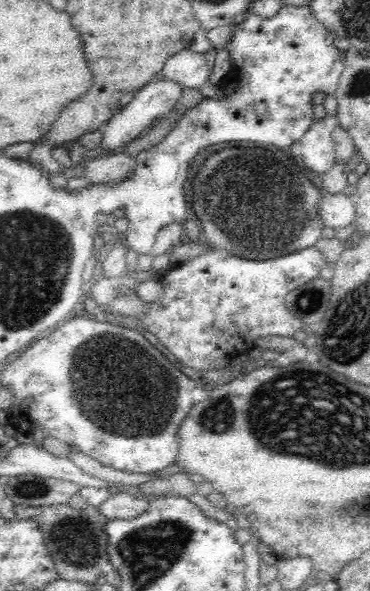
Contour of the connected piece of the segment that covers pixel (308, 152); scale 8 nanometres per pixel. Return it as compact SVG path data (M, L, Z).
M327 115L322 121L314 120L300 141L289 147L292 157L300 157L316 177L327 173L335 164L331 133L338 125L336 116Z

